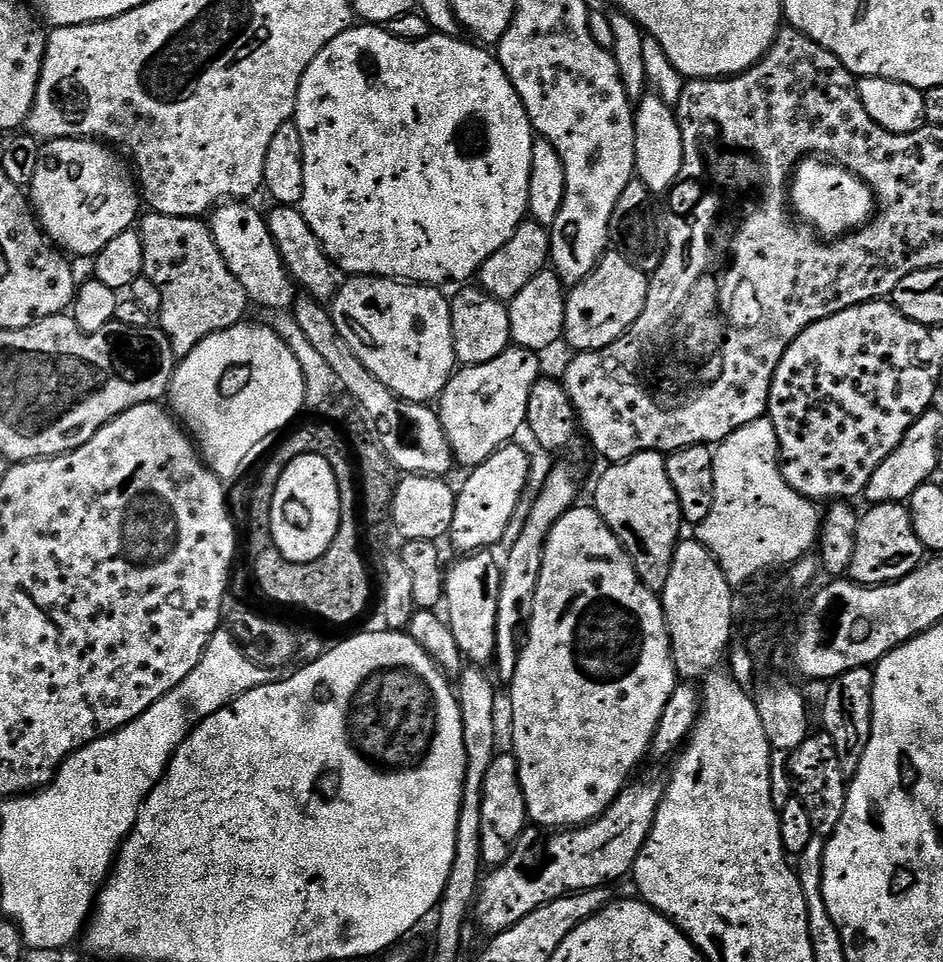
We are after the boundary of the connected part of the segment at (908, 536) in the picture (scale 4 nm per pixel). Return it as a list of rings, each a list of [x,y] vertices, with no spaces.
[[[903,503],[873,504],[867,510],[868,513],[859,517],[853,561],[850,562],[847,575],[854,584],[893,584],[895,580],[906,578],[920,567],[925,559],[926,549],[912,525],[912,513]]]

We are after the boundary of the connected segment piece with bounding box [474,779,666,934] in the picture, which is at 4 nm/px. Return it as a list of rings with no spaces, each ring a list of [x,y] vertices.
[[[663,779],[661,781],[638,780],[629,783],[608,811],[587,826],[577,826],[571,830],[556,830],[545,835],[548,836],[545,840],[536,840],[535,827],[525,827],[522,835],[516,840],[512,852],[506,858],[506,862],[495,865],[489,871],[492,873],[489,876],[487,873],[481,879],[480,890],[474,905],[474,916],[475,919],[476,916],[480,919],[481,926],[488,931],[488,934],[505,932],[507,928],[512,928],[518,922],[522,922],[526,914],[570,892],[585,892],[591,888],[612,886],[615,880],[620,880],[623,876],[627,877],[631,873],[634,862],[654,826],[654,818],[658,814],[658,806],[662,802],[666,787]]]

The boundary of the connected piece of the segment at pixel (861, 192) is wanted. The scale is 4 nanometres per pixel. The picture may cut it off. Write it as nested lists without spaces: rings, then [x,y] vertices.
[[[805,158],[796,165],[790,177],[790,208],[803,223],[811,226],[821,237],[835,238],[845,236],[863,228],[874,215],[874,197],[872,189],[857,178],[848,168],[843,168],[838,162],[827,164],[824,158]]]

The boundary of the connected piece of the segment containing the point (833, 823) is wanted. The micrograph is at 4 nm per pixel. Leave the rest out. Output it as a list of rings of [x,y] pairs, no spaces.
[[[809,734],[802,742],[802,746],[798,746],[792,751],[792,755],[788,758],[788,771],[792,778],[795,799],[800,800],[802,806],[806,806],[806,814],[810,814],[810,826],[813,833],[817,837],[827,838],[834,834],[834,830],[842,818],[848,794],[846,777],[838,762],[838,750],[834,750],[834,742],[827,734],[819,735]]]

